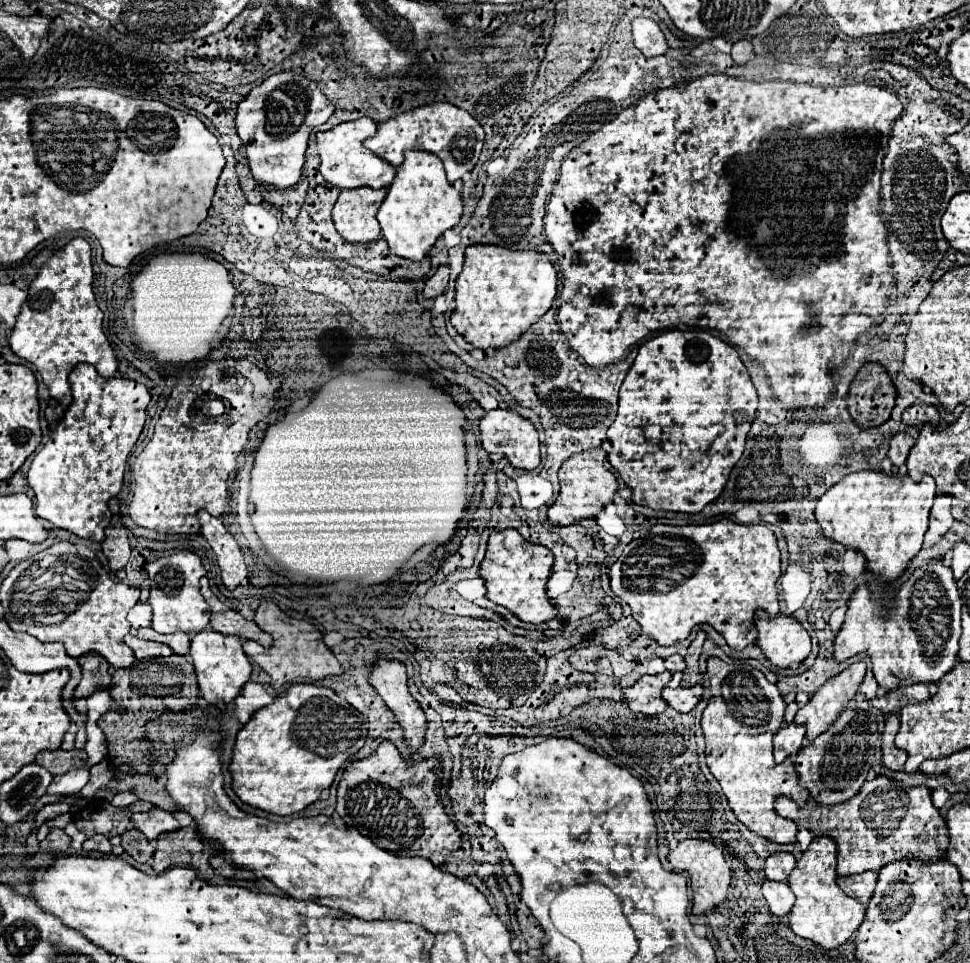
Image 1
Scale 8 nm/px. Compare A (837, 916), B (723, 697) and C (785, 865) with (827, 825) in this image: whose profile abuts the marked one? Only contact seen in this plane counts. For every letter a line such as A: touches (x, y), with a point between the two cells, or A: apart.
A: touches (836, 849)
B: touches (784, 816)
C: apart

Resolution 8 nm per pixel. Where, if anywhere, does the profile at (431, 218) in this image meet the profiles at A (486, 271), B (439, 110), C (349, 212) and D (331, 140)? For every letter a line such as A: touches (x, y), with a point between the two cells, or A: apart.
A: apart
B: touches (427, 152)
C: touches (377, 211)
D: touches (392, 180)

